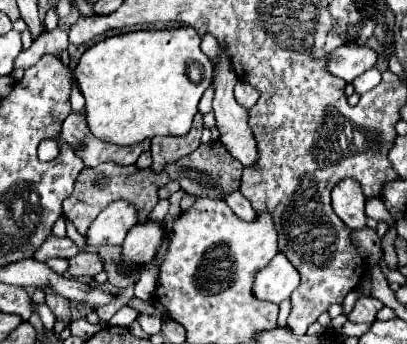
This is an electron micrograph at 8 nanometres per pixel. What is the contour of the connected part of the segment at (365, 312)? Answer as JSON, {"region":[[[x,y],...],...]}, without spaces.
{"region":[[[367,296],[367,298],[359,298],[357,304],[355,304],[355,308],[347,314],[347,320],[351,320],[351,322],[367,322],[367,324],[371,324],[381,308],[383,308],[383,302],[377,300],[377,298],[371,298],[371,296]]]}

